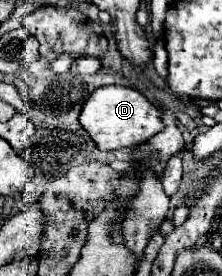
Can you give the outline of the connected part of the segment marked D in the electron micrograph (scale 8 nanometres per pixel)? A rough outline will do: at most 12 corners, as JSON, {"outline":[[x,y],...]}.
{"outline":[[96,88],[78,122],[98,150],[132,148],[164,130],[138,90]]}

